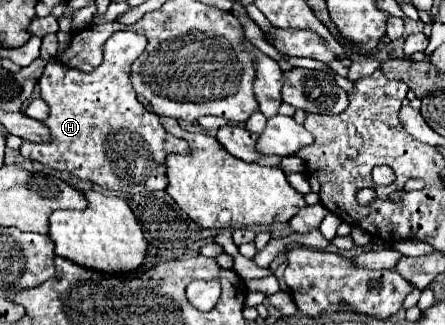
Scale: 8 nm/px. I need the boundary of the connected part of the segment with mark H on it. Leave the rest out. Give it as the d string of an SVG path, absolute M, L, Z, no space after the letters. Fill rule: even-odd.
M118 31L104 45L102 65L90 73L68 71L68 67L60 67L60 63L50 61L38 81L42 99L50 107L48 119L42 121L50 129L50 141L46 141L46 143L24 141L20 147L20 153L24 157L36 159L48 167L54 167L60 171L72 171L76 177L92 181L104 189L126 191L130 195L164 189L168 183L166 171L164 171L164 157L168 153L188 153L190 147L184 139L168 133L164 129L164 125L160 123L160 117L156 113L148 111L136 99L136 93L130 87L130 79L128 79L130 65L144 49L146 49L144 35L130 33L130 31Z

